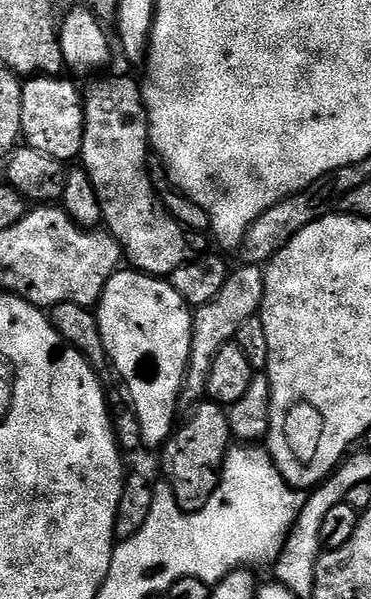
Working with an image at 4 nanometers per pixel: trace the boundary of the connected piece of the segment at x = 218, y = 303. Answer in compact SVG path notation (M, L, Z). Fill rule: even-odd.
M238 265L230 272L224 281L220 293L208 301L208 305L197 308L193 312L192 345L190 346L190 360L186 366L186 379L182 383L183 404L194 405L206 395L208 373L212 373L212 361L216 361L216 353L224 349L224 345L234 342L236 333L248 317L259 314L264 301L264 281L266 272L258 265Z

